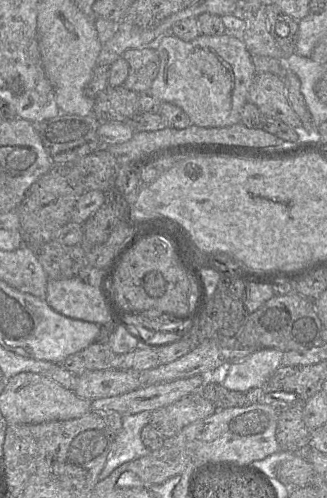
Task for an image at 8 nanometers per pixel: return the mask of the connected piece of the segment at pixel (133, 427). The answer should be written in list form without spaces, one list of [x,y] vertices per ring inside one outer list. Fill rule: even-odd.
[[[150,411],[123,415],[122,429],[115,435],[108,459],[99,475],[99,481],[108,477],[120,465],[152,452],[141,440],[141,431],[149,424],[150,416]]]

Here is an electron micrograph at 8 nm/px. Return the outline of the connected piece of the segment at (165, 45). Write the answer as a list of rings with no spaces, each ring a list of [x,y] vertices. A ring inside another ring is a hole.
[[[170,32],[159,39],[155,48],[160,66],[149,90],[153,97],[177,105],[197,126],[220,128],[240,123],[241,110],[248,102],[249,88],[257,74],[240,34],[201,34],[187,42]]]

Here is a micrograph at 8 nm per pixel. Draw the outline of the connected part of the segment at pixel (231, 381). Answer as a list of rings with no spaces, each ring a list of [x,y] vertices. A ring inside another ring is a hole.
[[[276,348],[258,349],[241,362],[229,363],[221,372],[221,384],[231,391],[246,393],[261,388],[282,366],[283,352]]]

